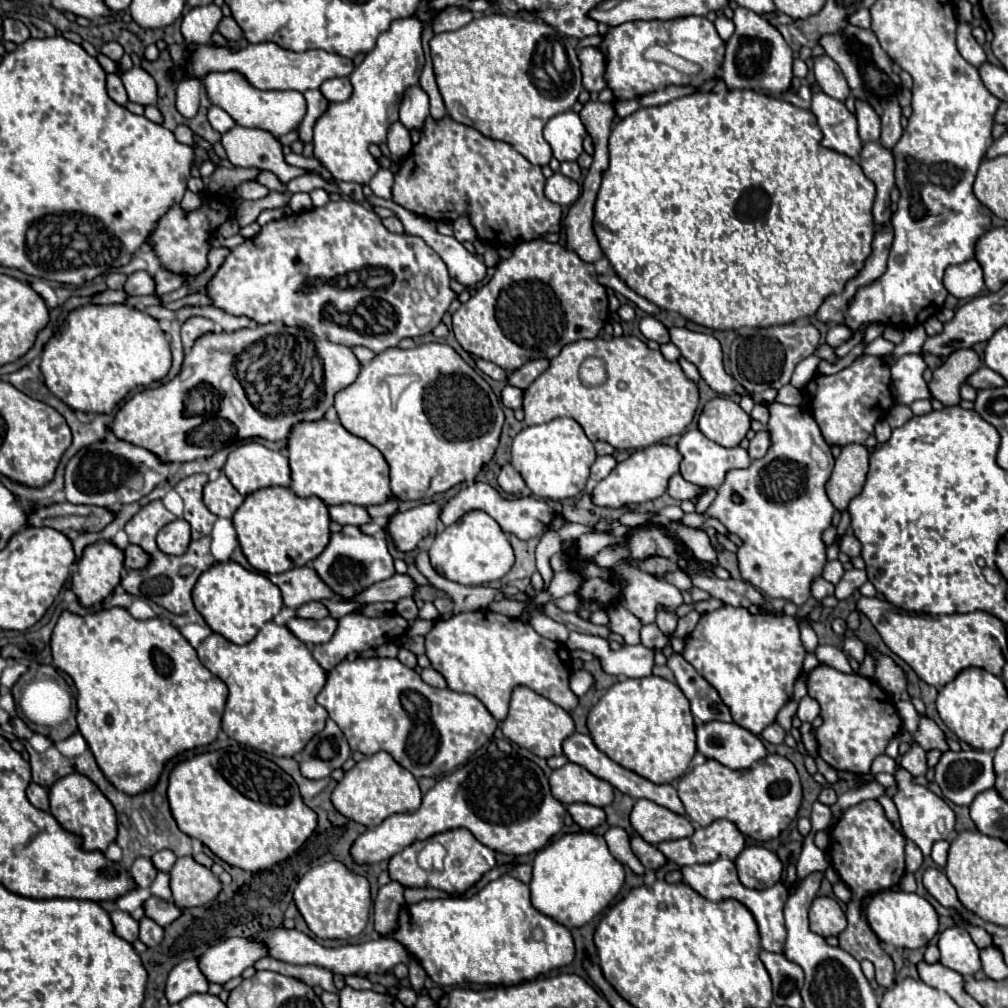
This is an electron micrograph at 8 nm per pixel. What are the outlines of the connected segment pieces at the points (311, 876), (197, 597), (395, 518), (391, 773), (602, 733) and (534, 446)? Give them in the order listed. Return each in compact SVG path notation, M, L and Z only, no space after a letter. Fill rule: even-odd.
M331 860L327 864L311 868L297 884L293 892L293 900L301 916L305 918L309 930L325 940L347 940L363 932L367 926L369 910L371 910L371 896L369 896L369 882L347 870L341 862Z
M233 560L213 564L207 572L203 572L193 586L191 596L197 612L205 618L207 626L233 644L251 642L257 630L261 630L265 622L273 620L283 606L281 590L267 576L259 572L249 572Z
M425 502L405 512L397 512L387 520L385 530L395 542L399 552L411 552L421 540L435 534L439 524L441 506L437 502Z
M377 752L363 758L351 770L345 772L343 780L331 792L331 802L339 814L363 824L367 828L381 824L387 816L397 812L415 812L421 806L421 790L415 776L399 766L387 752Z
M659 676L615 682L589 712L587 728L601 752L653 784L681 778L695 756L695 720L689 700L677 684Z
M555 418L547 424L523 428L513 440L511 454L513 468L523 476L531 492L539 498L551 500L579 496L587 484L589 466L597 458L593 442L585 436L583 428L573 418Z

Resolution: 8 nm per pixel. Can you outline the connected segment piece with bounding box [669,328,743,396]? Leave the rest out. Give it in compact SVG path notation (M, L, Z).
M671 328L671 342L681 350L683 358L693 362L701 374L701 378L719 394L731 396L743 390L743 386L725 372L723 352L717 338L709 334L691 332L687 328Z

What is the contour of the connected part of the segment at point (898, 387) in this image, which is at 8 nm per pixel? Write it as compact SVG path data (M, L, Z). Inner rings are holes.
M905 354L893 362L891 380L893 380L893 394L897 402L911 404L919 398L931 398L929 386L923 380L925 368L927 364L919 354Z

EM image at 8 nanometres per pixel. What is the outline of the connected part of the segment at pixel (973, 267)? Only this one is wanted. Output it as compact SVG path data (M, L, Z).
M967 260L957 266L949 266L943 276L947 292L959 300L973 298L983 290L983 270L977 260Z

